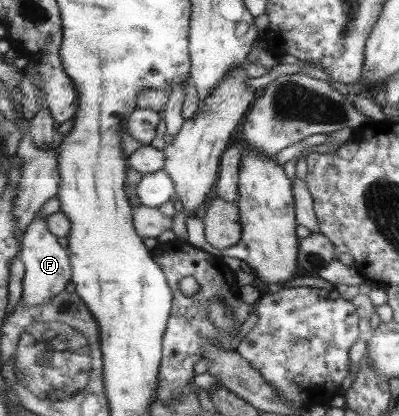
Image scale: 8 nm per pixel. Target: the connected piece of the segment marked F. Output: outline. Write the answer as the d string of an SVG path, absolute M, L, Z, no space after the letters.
M47 216L37 218L29 226L22 247L20 260L27 266L27 275L23 281L25 284L23 300L29 306L41 306L53 302L53 298L65 292L65 285L72 279L72 264L68 249L63 248L59 236L51 232Z

